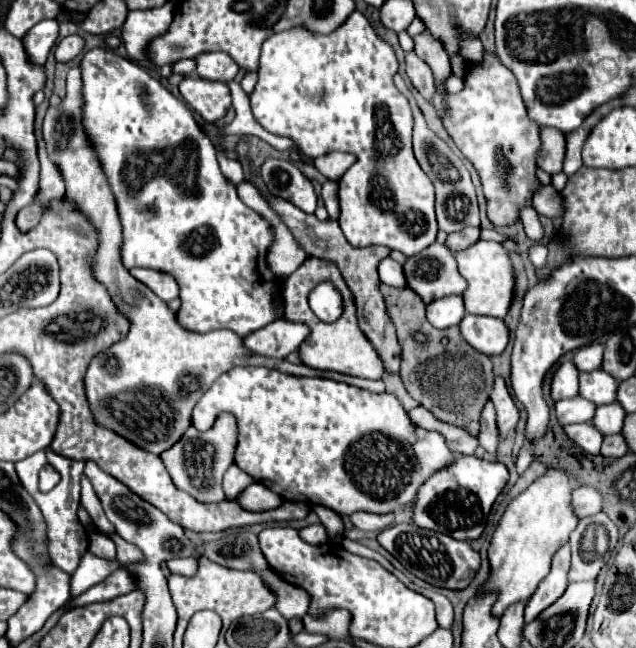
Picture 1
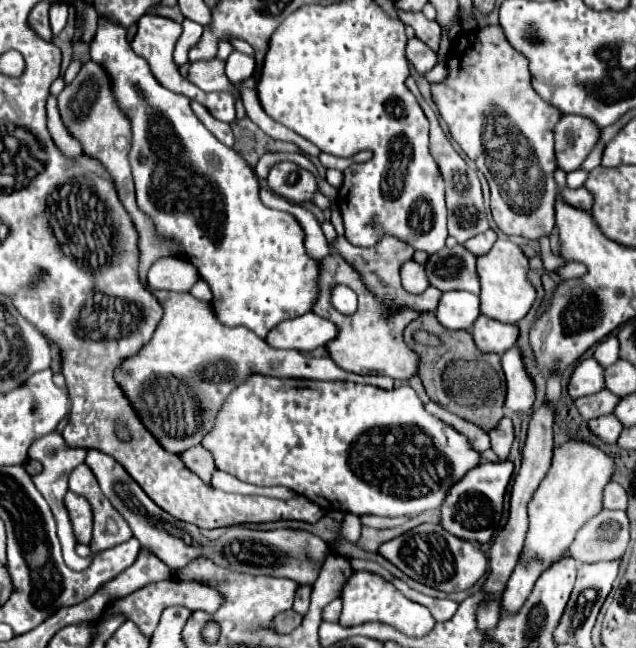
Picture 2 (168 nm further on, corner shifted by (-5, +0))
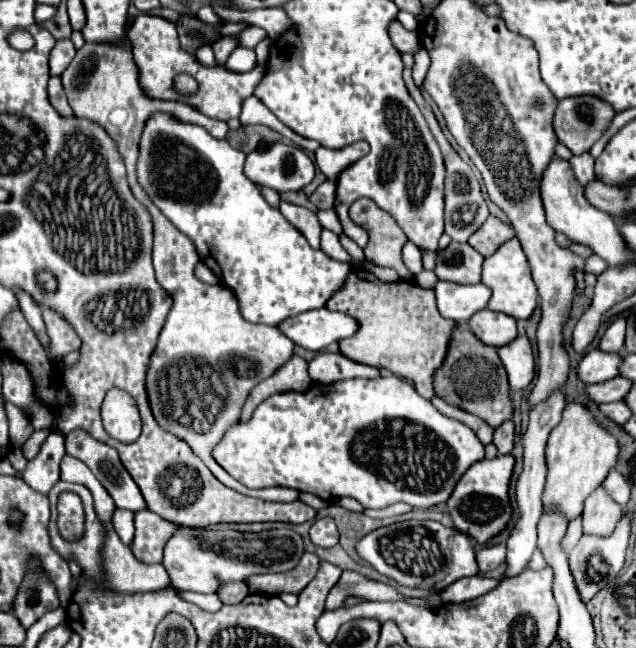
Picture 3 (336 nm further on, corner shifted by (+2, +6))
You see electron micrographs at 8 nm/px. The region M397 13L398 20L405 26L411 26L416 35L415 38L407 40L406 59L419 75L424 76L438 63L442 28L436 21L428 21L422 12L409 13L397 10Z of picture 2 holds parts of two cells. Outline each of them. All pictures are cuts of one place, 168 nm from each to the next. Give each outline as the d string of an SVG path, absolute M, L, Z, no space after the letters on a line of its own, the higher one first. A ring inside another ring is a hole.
M397 10L397 13L398 20L402 21L405 26L411 26L418 39L429 46L434 53L440 52L442 28L436 21L428 21L422 12L409 13Z
M417 36L407 40L406 59L409 64L415 67L419 75L424 76L425 73L428 73L435 67L438 63L437 56L438 54L434 53L434 51L418 39Z

